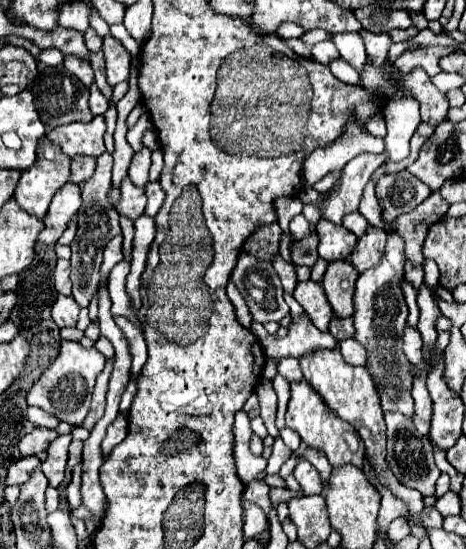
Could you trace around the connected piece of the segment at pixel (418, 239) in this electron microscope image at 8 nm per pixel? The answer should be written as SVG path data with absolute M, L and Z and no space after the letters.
M434 191L422 205L418 205L410 215L398 217L394 227L398 229L398 235L406 241L406 257L414 265L422 265L424 255L422 255L422 245L428 235L430 225L438 223L448 211L448 203L440 195L440 191Z

